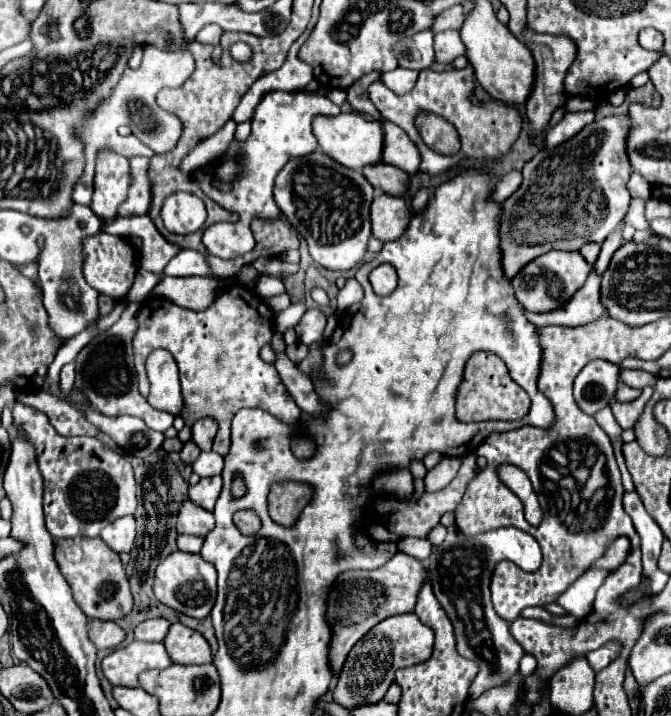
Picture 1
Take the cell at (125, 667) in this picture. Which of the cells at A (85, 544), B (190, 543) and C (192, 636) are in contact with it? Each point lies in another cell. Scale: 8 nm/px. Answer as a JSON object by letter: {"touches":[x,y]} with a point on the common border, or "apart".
{"A":"apart","B":"apart","C":{"touches":[167,653]}}

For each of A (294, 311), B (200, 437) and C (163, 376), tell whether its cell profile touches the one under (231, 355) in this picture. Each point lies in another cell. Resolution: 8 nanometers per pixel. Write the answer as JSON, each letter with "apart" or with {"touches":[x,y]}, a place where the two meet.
{"A":{"touches":[272,322]},"B":{"touches":[215,421]},"C":{"touches":[178,375]}}

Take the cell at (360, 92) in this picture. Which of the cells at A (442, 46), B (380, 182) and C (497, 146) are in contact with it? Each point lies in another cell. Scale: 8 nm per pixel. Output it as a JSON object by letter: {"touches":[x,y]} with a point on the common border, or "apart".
{"A":"apart","B":"apart","C":{"touches":[372,101]}}

